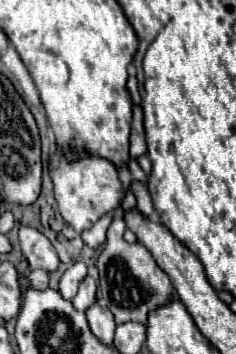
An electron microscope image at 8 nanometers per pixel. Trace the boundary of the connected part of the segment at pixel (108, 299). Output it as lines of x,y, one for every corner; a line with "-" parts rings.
114,217
108,227
108,239
104,251
98,257
100,271
100,301
114,313
116,323
142,323
148,325
148,315
158,307
166,307
174,299
174,287
168,275
156,265
150,251
140,243
126,243
122,239
126,229
126,221
122,217

